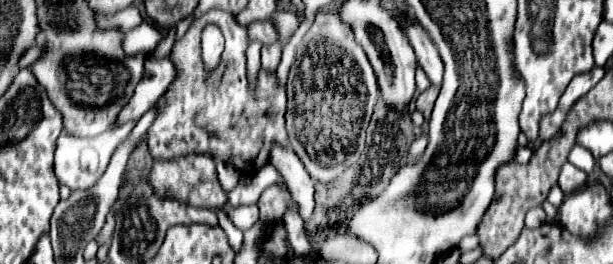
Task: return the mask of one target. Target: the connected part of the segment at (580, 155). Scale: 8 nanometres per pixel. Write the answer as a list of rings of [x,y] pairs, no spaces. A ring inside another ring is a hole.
[[[575,146],[575,148],[571,150],[569,162],[575,164],[579,170],[583,170],[583,172],[587,172],[587,174],[591,174],[593,168],[595,168],[595,158],[593,158],[593,154],[591,154],[587,148],[583,148],[583,146]]]

